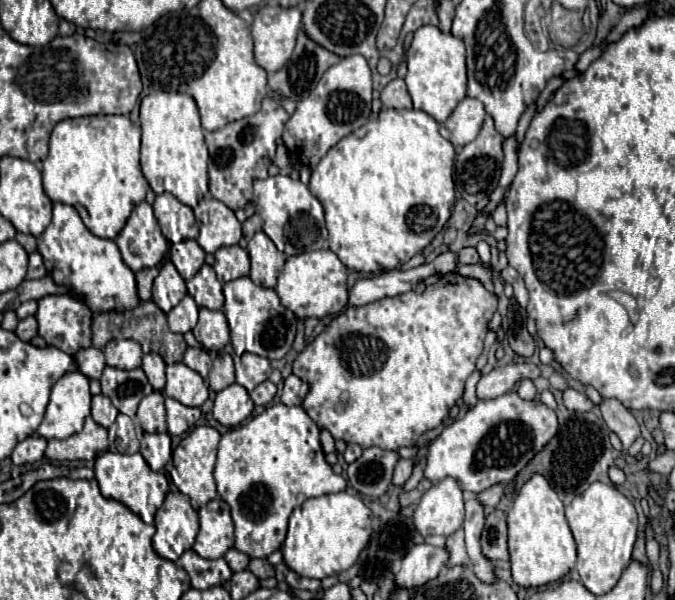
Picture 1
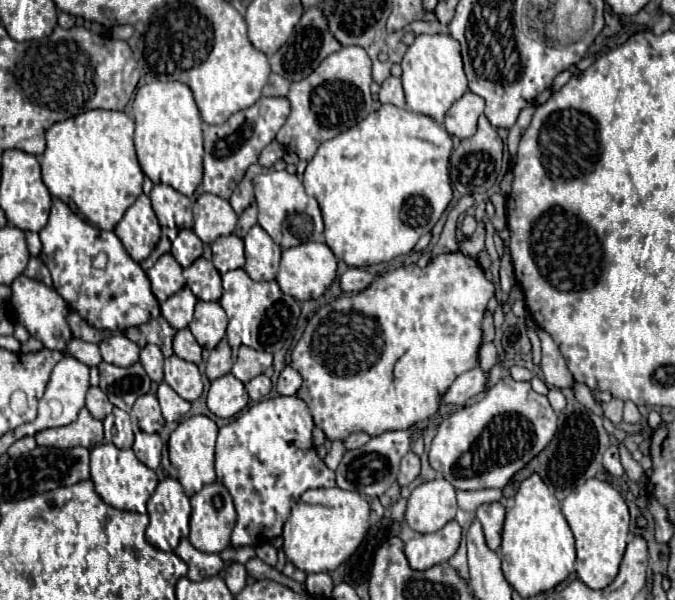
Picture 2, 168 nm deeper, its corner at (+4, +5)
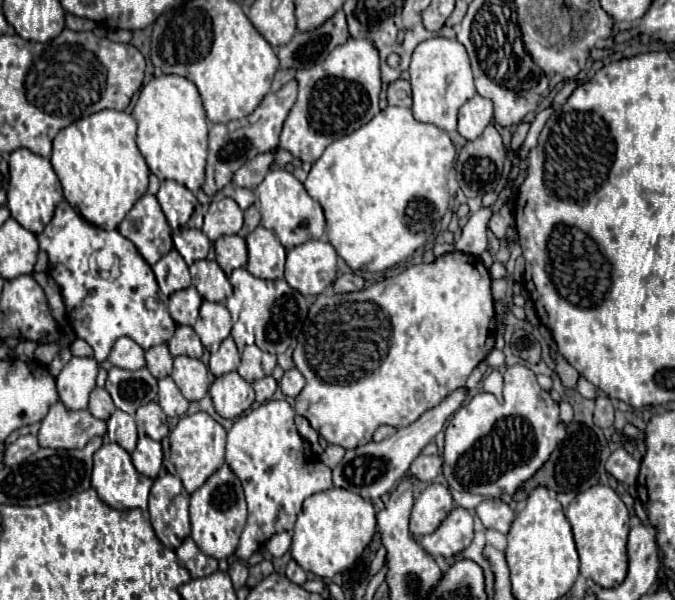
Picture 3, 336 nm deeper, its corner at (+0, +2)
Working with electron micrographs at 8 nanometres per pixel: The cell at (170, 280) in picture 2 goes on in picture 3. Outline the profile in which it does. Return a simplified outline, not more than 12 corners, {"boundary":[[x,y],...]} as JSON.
{"boundary":[[175,248],[153,266],[165,296],[191,286]]}

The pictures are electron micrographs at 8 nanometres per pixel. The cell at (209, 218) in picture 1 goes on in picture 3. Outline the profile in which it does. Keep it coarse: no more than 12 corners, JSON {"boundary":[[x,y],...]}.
{"boundary":[[213,200],[203,232],[209,240],[237,234],[243,212],[235,200]]}

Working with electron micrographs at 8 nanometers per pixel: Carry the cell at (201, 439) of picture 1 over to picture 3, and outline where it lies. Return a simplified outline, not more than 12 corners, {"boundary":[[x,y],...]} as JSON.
{"boundary":[[179,418],[171,462],[189,494],[225,464],[225,428]]}

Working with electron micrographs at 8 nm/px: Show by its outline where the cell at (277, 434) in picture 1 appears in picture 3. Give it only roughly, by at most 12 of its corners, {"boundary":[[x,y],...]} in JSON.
{"boundary":[[271,400],[227,432],[249,506],[241,560],[291,532],[303,500],[333,486]]}

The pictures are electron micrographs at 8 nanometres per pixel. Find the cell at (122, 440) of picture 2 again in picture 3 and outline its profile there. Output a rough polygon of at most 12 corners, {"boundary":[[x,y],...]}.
{"boundary":[[115,410],[107,420],[107,436],[127,452],[137,446],[133,416]]}

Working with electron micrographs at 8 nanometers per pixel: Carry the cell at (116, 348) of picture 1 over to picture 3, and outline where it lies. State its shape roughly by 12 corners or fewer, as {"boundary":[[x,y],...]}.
{"boundary":[[119,338],[109,362],[125,370],[145,366],[145,350],[131,338]]}

